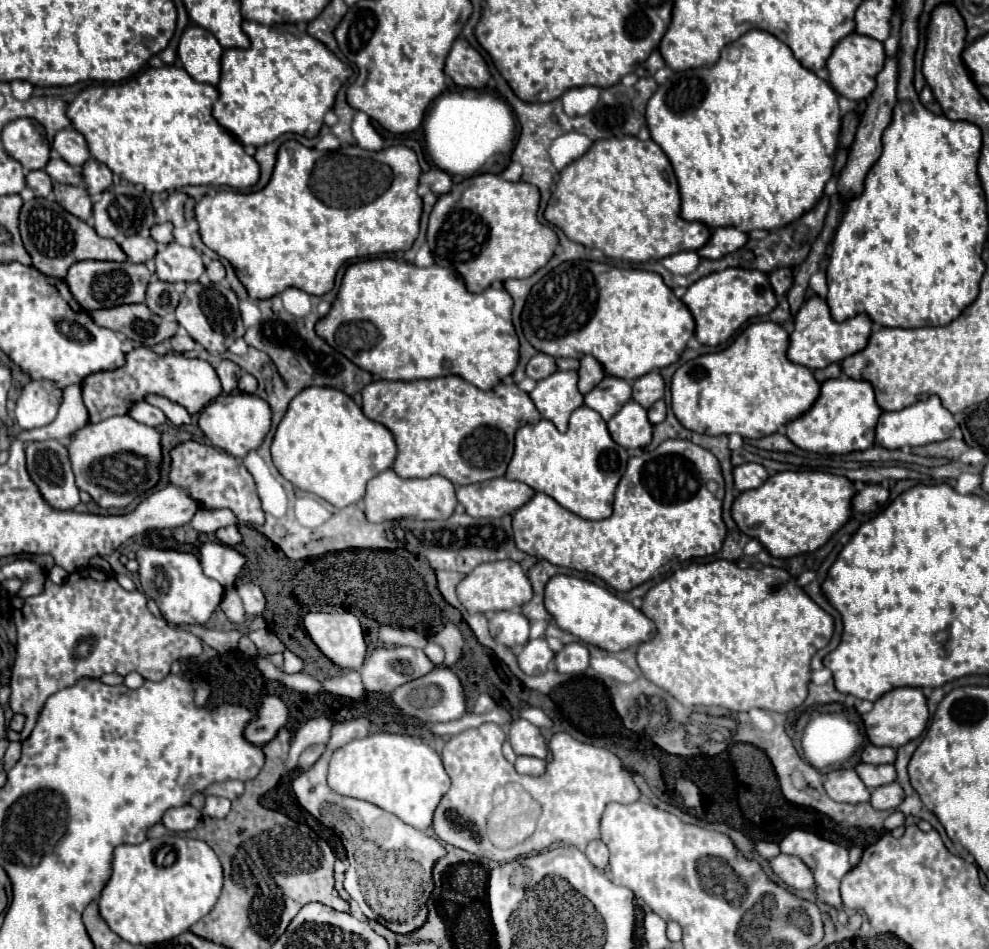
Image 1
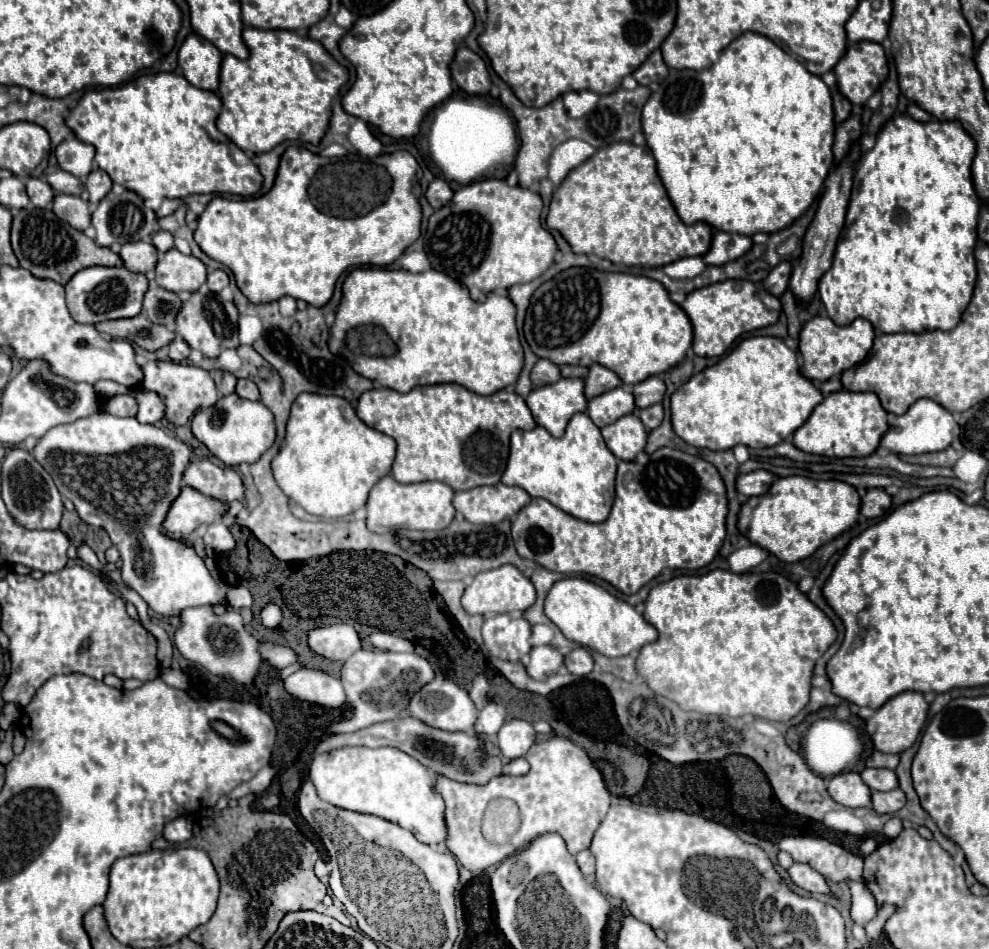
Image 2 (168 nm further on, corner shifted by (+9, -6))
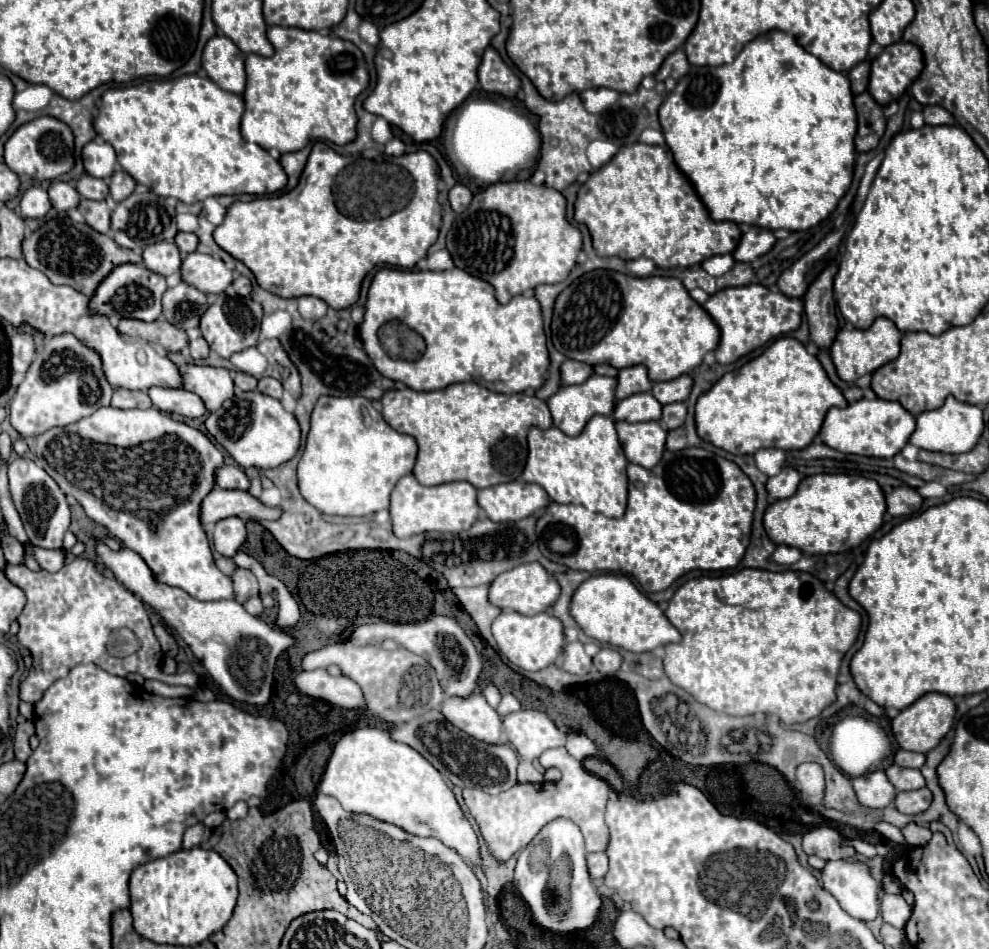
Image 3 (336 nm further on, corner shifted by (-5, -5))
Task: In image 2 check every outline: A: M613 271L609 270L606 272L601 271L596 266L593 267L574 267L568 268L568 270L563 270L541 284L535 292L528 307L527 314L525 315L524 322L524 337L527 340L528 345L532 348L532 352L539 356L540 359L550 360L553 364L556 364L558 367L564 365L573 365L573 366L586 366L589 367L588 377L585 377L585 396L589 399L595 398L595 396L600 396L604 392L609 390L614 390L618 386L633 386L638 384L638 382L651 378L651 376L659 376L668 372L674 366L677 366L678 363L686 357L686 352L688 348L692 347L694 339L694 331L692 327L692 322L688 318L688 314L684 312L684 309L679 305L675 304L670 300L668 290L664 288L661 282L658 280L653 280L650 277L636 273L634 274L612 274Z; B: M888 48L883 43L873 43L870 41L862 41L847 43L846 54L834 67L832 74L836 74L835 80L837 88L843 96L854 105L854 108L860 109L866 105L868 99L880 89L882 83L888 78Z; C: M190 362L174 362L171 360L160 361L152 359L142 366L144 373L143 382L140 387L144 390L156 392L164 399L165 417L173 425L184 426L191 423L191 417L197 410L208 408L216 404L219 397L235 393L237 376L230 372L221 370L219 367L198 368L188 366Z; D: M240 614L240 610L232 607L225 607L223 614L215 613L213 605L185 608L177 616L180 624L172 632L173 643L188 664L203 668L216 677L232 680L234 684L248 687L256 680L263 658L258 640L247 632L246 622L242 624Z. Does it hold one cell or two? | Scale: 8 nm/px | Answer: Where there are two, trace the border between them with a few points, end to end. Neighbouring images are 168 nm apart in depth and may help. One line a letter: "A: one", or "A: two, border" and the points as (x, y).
A: two, border (588, 366), (592, 363), (605, 365), (623, 384)
B: one
C: two, border (210, 368), (209, 375), (214, 382), (216, 391), (220, 395)
D: one

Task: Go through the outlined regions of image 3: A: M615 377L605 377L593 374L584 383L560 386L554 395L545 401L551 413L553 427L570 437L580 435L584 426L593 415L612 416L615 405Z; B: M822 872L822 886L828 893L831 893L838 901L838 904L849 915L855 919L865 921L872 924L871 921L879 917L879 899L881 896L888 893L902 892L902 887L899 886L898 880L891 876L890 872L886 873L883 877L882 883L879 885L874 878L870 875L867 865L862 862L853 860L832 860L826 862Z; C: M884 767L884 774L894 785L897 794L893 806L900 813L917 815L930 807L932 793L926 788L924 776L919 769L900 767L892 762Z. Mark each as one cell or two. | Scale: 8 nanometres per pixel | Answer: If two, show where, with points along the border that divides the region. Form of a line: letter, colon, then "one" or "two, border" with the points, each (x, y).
A: one
B: one
C: two, border (925, 786), (911, 790), (897, 792)

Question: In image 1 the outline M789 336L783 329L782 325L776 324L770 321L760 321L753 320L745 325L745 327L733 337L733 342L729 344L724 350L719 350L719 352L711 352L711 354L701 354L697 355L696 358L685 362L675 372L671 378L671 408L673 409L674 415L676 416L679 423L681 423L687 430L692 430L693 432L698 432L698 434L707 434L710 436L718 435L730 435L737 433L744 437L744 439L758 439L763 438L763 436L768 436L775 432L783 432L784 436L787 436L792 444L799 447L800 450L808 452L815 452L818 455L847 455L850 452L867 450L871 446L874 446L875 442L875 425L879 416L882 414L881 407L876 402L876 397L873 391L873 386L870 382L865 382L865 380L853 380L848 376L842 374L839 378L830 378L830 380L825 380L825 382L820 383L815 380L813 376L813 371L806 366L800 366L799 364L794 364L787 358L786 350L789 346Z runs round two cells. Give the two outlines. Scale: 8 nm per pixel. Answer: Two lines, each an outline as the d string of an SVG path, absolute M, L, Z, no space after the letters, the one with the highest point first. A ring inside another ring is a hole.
M753 320L733 337L724 350L697 355L685 362L671 378L671 408L679 423L687 430L710 436L737 433L744 439L758 439L775 432L783 432L785 424L811 408L820 394L820 382L806 366L794 364L787 358L789 336L782 325L770 321Z
M842 374L820 383L820 394L809 410L785 424L784 436L800 450L818 455L847 455L874 446L875 425L882 414L873 386Z

